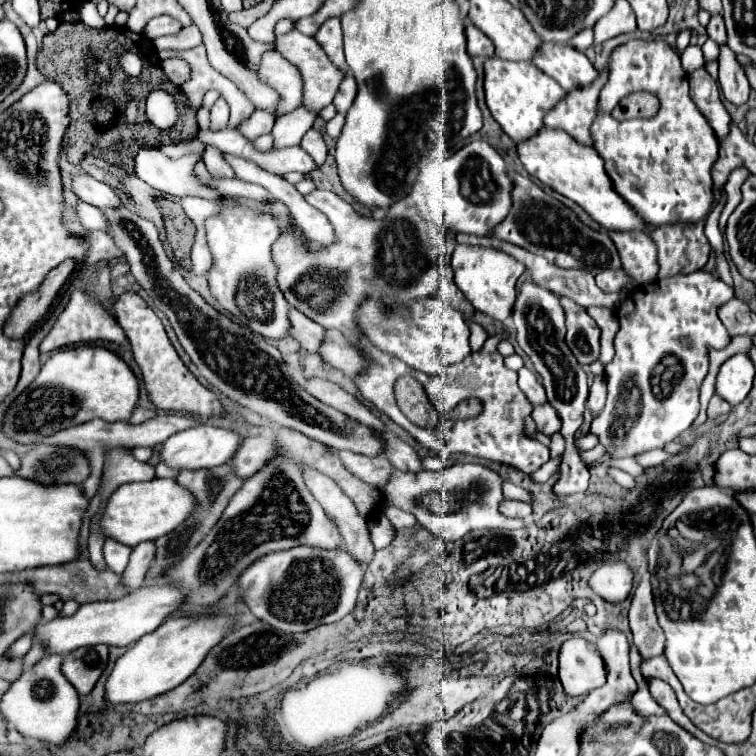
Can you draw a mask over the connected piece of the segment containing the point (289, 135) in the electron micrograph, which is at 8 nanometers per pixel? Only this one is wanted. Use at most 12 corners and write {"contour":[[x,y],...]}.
{"contour":[[300,106],[276,118],[274,148],[294,146],[318,112]]}

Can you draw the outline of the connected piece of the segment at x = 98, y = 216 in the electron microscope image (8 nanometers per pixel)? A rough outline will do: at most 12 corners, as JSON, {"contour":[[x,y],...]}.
{"contour":[[78,202],[76,210],[86,230],[108,232],[104,214],[86,202]]}

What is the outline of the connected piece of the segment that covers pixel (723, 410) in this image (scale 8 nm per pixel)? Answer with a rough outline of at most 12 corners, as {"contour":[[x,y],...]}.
{"contour":[[712,396],[708,418],[720,418],[730,412],[730,404]]}

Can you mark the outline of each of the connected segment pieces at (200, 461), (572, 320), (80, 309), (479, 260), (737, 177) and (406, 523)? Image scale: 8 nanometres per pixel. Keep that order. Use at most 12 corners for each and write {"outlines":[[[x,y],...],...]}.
{"outlines":[[[200,424],[164,440],[160,458],[178,472],[214,468],[242,438]],[[570,298],[566,344],[580,364],[600,352],[600,328]],[[74,290],[48,354],[78,342],[126,344],[124,330],[88,292]],[[456,244],[454,282],[508,322],[526,267],[494,248]],[[738,168],[724,184],[726,204],[718,228],[726,234],[728,216],[740,204],[740,186],[748,178],[746,168]],[[388,506],[388,520],[394,528],[410,528],[416,524],[412,512]]]}

